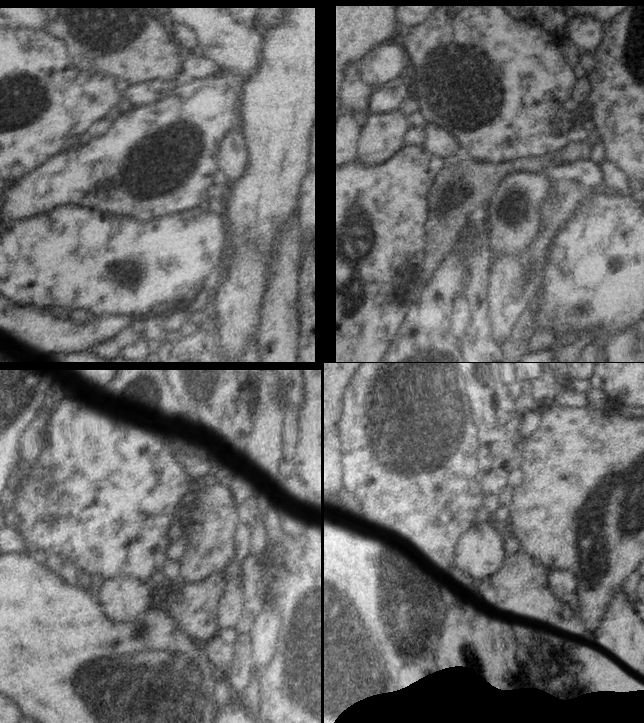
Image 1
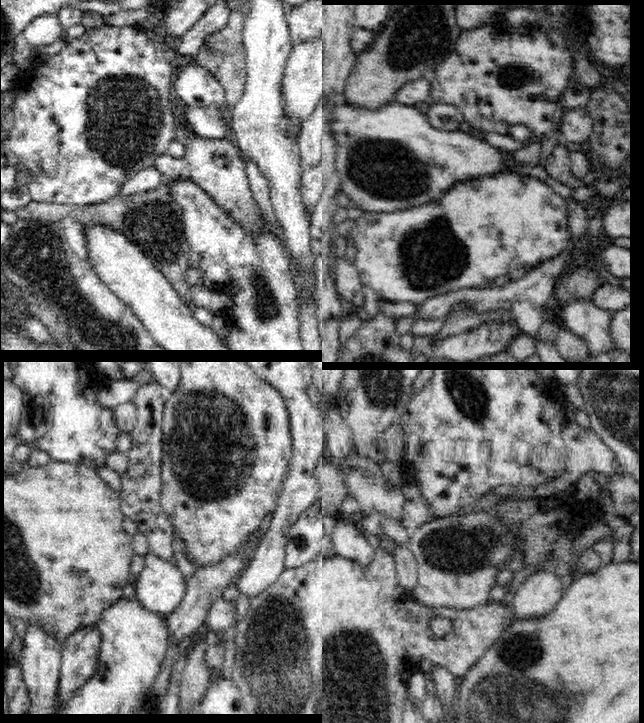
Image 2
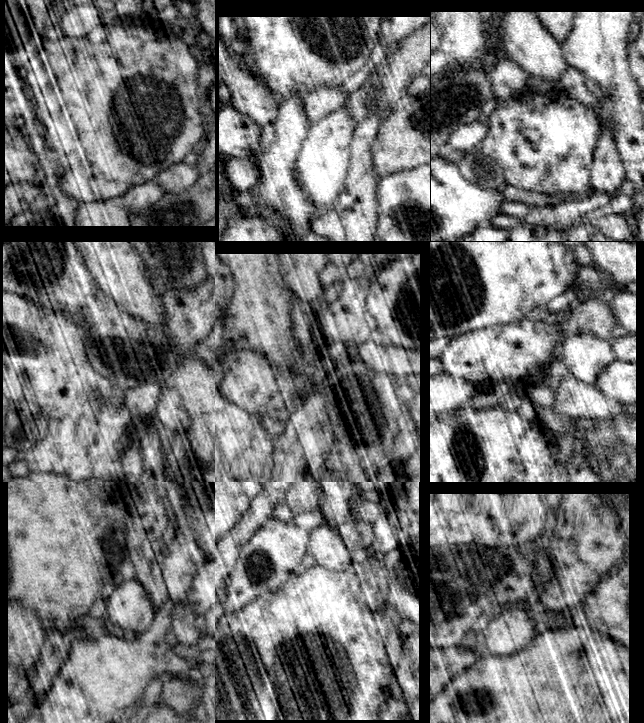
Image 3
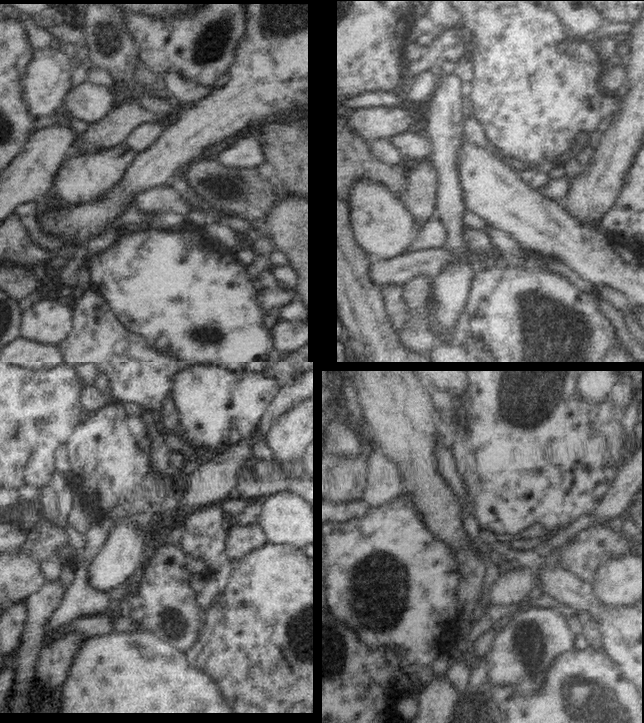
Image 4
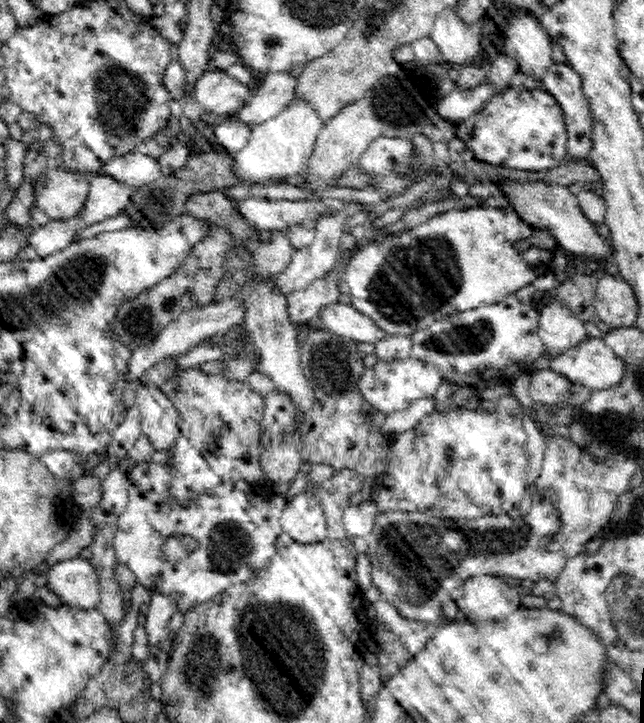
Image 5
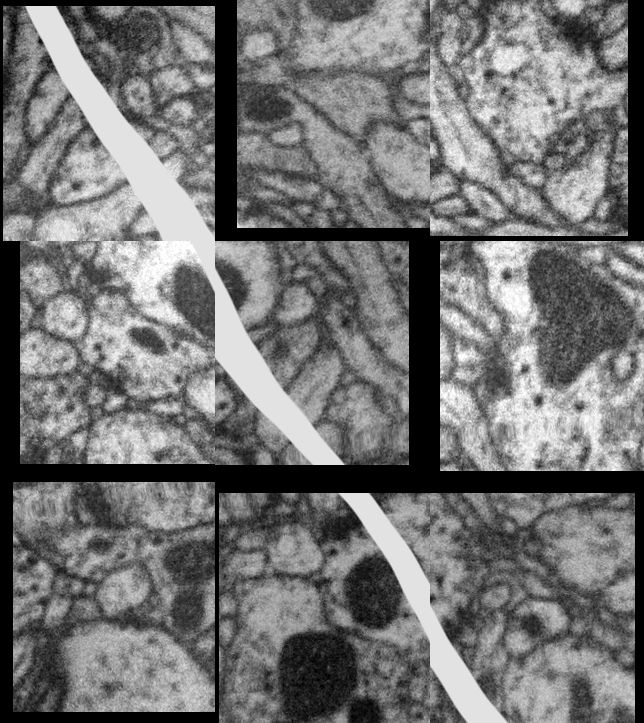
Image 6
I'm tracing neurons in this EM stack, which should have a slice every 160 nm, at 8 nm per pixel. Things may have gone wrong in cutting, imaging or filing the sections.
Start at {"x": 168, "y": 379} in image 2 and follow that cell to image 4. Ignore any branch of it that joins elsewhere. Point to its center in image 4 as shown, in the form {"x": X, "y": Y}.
{"x": 384, "y": 483}

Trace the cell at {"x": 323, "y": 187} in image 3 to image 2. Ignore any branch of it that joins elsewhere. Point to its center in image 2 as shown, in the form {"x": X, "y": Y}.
{"x": 307, "y": 72}

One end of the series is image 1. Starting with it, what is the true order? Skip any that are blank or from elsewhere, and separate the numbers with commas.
1, 2, 3, 5, 6, 4

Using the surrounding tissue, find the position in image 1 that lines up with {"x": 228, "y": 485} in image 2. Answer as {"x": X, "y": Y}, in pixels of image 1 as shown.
{"x": 402, "y": 463}

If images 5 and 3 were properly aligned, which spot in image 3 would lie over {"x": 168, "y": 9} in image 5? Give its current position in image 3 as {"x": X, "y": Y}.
{"x": 190, "y": 20}

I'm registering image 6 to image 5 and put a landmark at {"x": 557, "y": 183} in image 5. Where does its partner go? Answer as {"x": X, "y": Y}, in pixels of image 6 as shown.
{"x": 51, "y": 208}

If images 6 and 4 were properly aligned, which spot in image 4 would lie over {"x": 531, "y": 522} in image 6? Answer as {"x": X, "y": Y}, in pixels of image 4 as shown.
{"x": 530, "y": 526}

